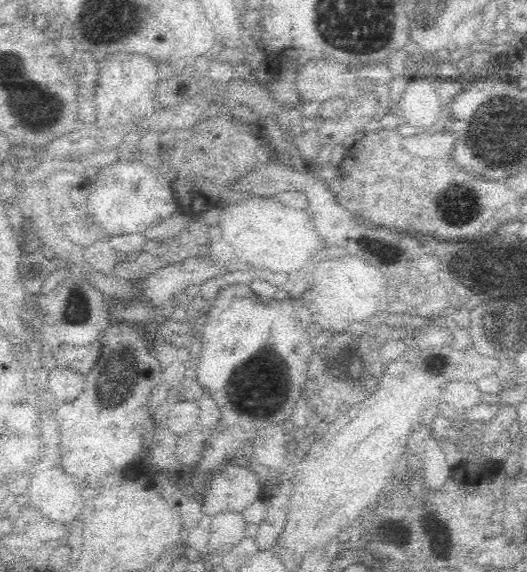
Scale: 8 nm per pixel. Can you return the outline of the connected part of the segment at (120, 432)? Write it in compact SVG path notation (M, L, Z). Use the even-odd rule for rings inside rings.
M126 321L110 322L102 332L100 356L86 374L80 396L62 404L56 412L62 432L62 468L76 478L86 478L88 472L92 476L98 458L100 464L108 460L116 470L130 464L142 450L146 420L150 416L150 394L161 382L160 364L151 350L150 340L142 338L139 326L126 324Z

